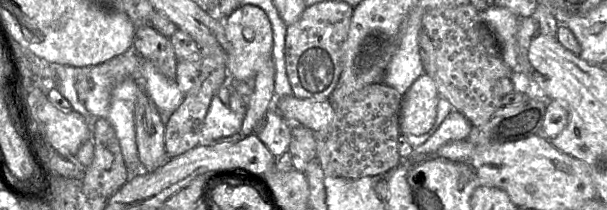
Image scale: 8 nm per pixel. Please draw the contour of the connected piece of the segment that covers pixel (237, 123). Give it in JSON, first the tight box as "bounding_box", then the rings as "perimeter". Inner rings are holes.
{"bounding_box":[199,94,244,145],"perimeter":[[[215,94],[204,120],[199,145],[211,145],[219,138],[240,132],[243,118],[244,115],[233,112]]]}

